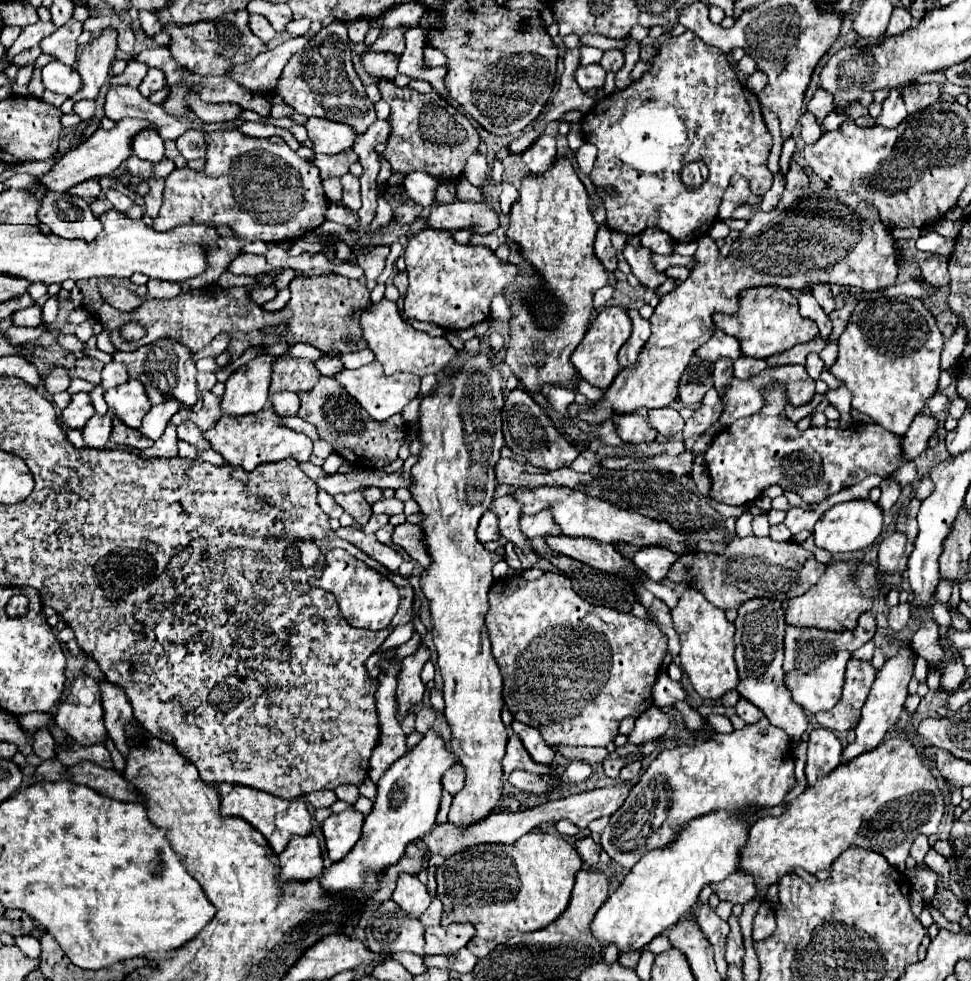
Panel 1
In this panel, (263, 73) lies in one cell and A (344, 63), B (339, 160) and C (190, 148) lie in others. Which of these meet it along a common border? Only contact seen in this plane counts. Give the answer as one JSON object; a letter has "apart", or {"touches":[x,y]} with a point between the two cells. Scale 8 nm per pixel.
{"A":{"touches":[289,59]},"B":"apart","C":"apart"}

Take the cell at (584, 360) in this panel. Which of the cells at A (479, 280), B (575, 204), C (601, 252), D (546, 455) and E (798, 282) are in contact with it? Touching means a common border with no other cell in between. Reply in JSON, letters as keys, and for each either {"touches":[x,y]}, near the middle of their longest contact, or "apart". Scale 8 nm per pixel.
{"A":"apart","B":{"touches":[579,343]},"C":"apart","D":"apart","E":{"touches":[613,380]}}

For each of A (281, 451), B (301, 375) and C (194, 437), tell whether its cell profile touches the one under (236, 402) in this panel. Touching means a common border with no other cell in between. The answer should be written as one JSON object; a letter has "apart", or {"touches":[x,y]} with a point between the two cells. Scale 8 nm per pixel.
{"A":{"touches":[247,414]},"B":{"touches":[271,375]},"C":"apart"}

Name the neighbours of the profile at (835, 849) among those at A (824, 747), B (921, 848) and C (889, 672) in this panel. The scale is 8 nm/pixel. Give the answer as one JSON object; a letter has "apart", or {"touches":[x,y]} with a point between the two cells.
{"A":{"touches":[824,775]},"B":{"touches":[914,839]},"C":{"touches":[861,754]}}

